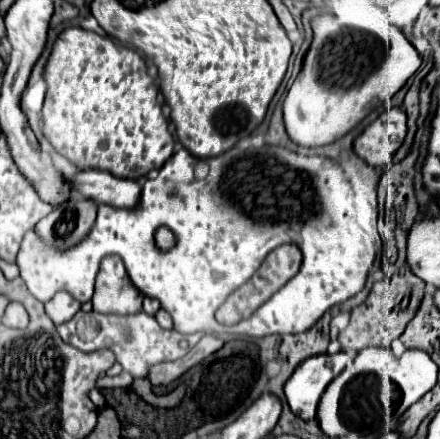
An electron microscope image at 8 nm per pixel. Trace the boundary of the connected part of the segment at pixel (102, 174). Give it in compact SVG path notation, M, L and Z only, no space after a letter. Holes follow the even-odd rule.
M264 145L250 149L232 147L220 157L210 159L198 159L190 155L186 149L180 149L166 161L156 179L148 179L144 183L142 195L140 185L136 181L120 179L110 171L100 169L78 171L66 177L66 185L72 189L72 193L82 195L84 199L108 205L98 207L98 219L92 231L80 243L76 243L76 247L56 249L46 245L42 237L34 233L34 229L26 233L16 265L20 267L20 277L26 283L28 291L38 301L46 303L56 291L66 289L80 303L86 303L94 293L94 279L102 257L120 255L132 283L146 297L158 299L162 307L172 315L176 331L188 335L188 345L178 343L180 349L190 347L190 335L194 333L202 333L202 337L214 335L220 341L224 341L224 344L240 338L241 335L264 337L272 333L278 335L304 333L330 307L340 305L346 299L354 297L358 291L362 291L368 273L372 269L372 263L376 259L376 241L356 221L354 191L338 161L320 155L300 155L280 145ZM200 165L206 165L206 169L200 171ZM162 225L170 227L176 235L184 235L178 237L176 247L166 253L160 251L154 243L154 233ZM284 243L294 243L300 247L304 255L300 271L282 289L278 289L264 305L260 305L248 319L234 323L232 327L218 323L216 317L220 317L220 305L228 299L228 295L234 293L238 287L242 287L246 281L250 281L250 277L258 271L266 255Z

